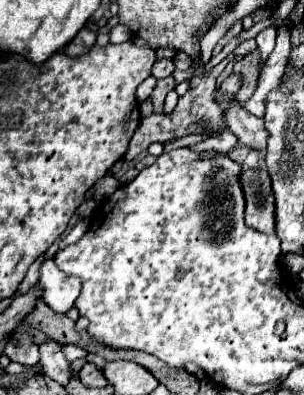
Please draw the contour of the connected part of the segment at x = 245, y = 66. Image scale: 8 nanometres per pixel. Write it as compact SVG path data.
M258 49L244 55L240 61L236 61L234 73L238 73L242 77L242 87L240 87L240 91L236 91L234 99L246 101L248 97L252 97L252 93L256 91L256 85L258 85L258 75L260 75L260 53L258 53Z

